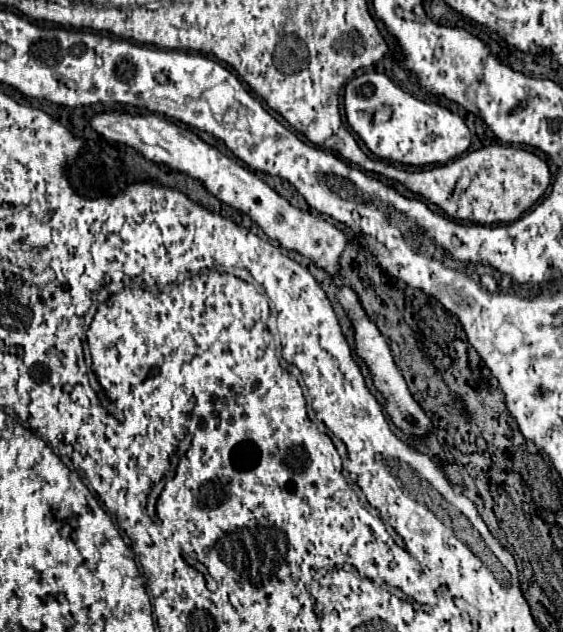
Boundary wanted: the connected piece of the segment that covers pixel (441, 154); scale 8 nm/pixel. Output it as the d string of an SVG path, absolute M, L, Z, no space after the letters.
M362 73L352 77L344 87L344 109L352 131L364 141L364 145L380 159L396 161L412 167L444 165L470 147L470 131L460 115L440 107L438 103L424 103L396 87L384 73Z

